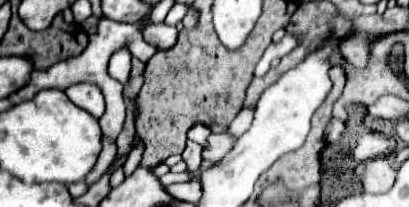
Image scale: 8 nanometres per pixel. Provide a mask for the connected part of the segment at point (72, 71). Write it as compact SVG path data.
M101 19L99 21L99 31L95 35L89 35L89 45L87 49L77 55L77 57L69 57L69 59L63 59L55 65L51 65L49 69L45 71L37 71L33 73L29 85L25 85L21 89L21 93L17 93L17 101L21 99L23 101L29 101L33 99L41 89L67 89L69 85L75 85L75 83L93 83L93 85L99 85L99 89L103 91L105 95L105 101L107 101L107 111L111 115L117 115L117 133L121 131L123 127L123 121L125 121L125 103L123 103L123 97L119 93L119 83L113 81L109 75L107 75L107 61L111 57L111 53L119 47L127 45L131 53L137 53L137 59L141 59L143 63L147 63L153 55L155 55L155 47L145 43L141 33L137 31L137 25L131 25L131 23L119 23L119 21L111 21L111 19Z

